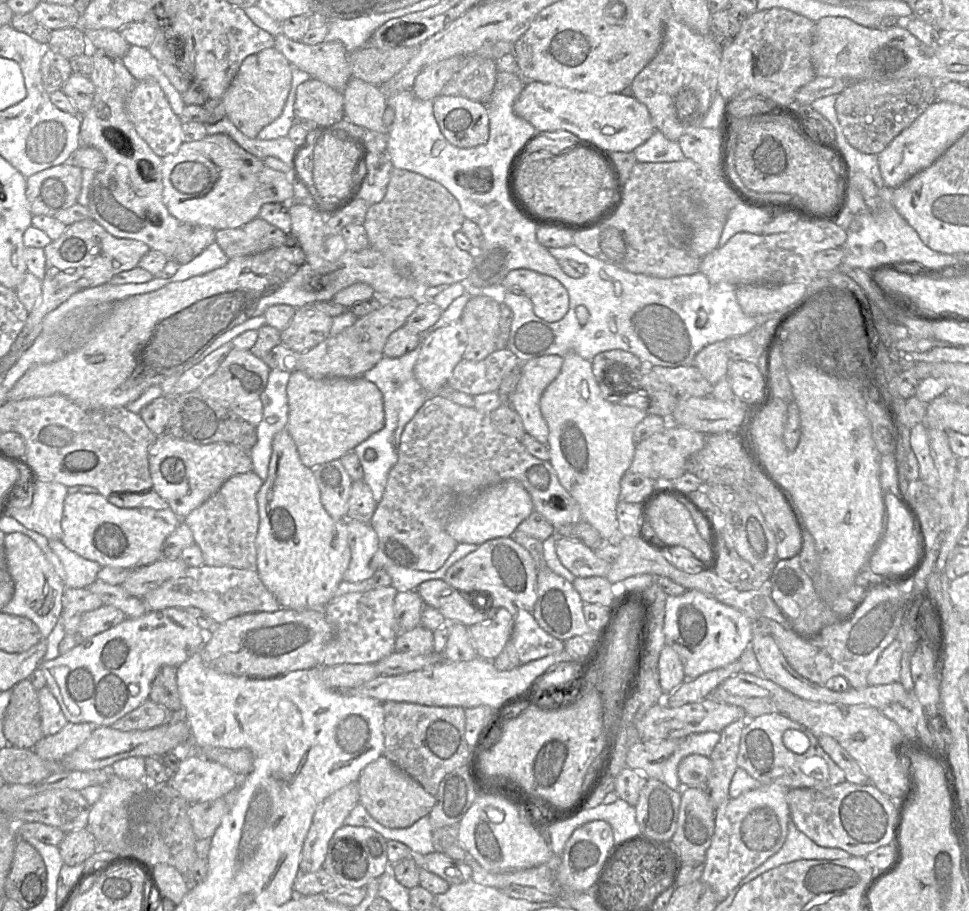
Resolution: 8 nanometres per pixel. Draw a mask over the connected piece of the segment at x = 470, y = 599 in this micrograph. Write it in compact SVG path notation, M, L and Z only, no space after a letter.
M443 579L428 580L416 589L425 604L436 608L448 622L459 622L466 627L481 623L488 619L486 616L487 599L482 596L471 596L463 593Z

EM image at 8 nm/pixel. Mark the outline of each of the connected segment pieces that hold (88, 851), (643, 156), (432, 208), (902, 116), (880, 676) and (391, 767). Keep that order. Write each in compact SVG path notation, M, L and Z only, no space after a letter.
M86 827L67 832L58 845L63 862L68 866L84 863L97 852L97 840Z
M657 130L646 142L636 147L632 152L639 162L663 163L686 159L678 141L667 139Z
M393 168L384 198L378 203L369 205L363 225L368 236L370 245L369 247L380 252L385 258L387 258L401 275L409 276L423 285L438 286L451 285L456 282L461 282L467 279L471 272L474 260L473 247L472 252L463 250L457 245L455 240L455 233L461 230L464 219L465 217L461 212L457 199L443 185L434 180L426 178L421 174L404 169Z
M928 76L902 78L899 80L892 80L888 82L880 82L874 79L864 79L858 82L853 82L838 95L838 98L835 104L835 110L837 113L839 123L842 127L844 136L846 137L847 141L857 150L866 154L875 154L875 155L879 154L890 144L890 142L899 133L901 133L904 129L909 127L931 104L937 101L936 90L939 83L944 83L944 82L937 82L933 78Z
M898 639L881 653L867 675L867 686L879 686L899 682L902 647Z
M381 755L365 766L357 781L359 804L378 823L388 828L407 828L430 813L435 796L429 794L411 776Z

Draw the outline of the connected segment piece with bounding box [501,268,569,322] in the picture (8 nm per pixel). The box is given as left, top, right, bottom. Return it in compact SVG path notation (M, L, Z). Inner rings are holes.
M528 269L510 271L501 283L505 288L521 287L532 300L535 314L548 321L561 320L569 310L569 294L567 289L555 278Z

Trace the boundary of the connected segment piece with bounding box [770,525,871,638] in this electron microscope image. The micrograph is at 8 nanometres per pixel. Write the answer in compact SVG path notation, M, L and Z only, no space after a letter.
M804 525L804 544L800 555L777 561L772 575L772 599L782 610L793 629L802 637L811 638L818 635L829 625L848 619L855 612L853 606L857 601L864 601L869 589L853 585L831 603L826 603L814 587L814 577L818 572L819 554L814 537Z

